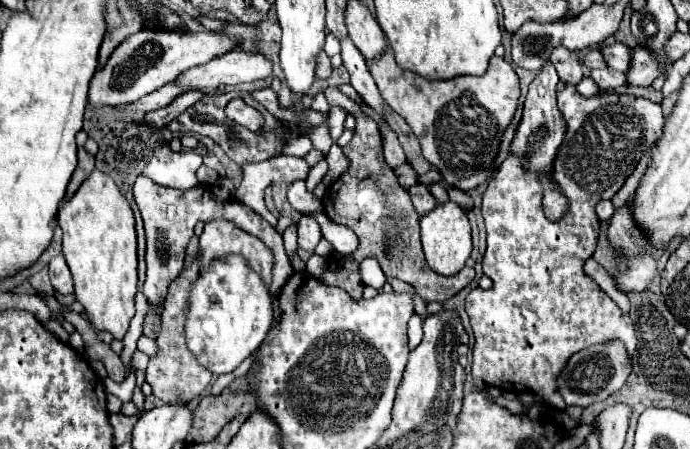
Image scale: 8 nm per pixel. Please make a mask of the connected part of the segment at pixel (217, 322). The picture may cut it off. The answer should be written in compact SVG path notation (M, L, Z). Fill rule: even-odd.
M227 254L221 262L213 262L205 274L199 274L197 282L189 292L187 302L187 320L185 320L185 340L189 350L193 350L197 362L205 366L205 370L213 374L229 374L233 372L245 358L249 358L259 344L265 340L273 322L273 296L261 276L255 270L249 270L249 264L241 254Z

